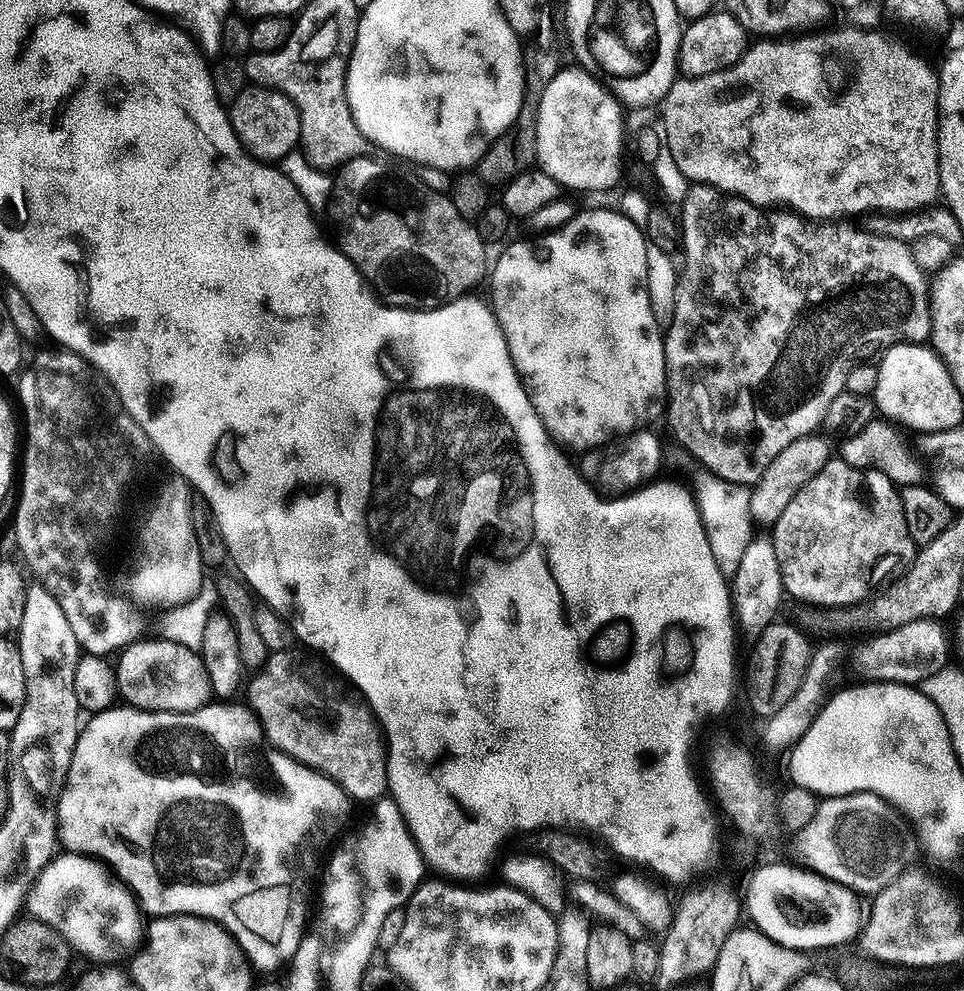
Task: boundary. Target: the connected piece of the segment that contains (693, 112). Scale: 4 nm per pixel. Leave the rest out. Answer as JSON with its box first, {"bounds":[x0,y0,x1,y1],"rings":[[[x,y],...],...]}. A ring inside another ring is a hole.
{"bounds":[662,28,941,222],"rings":[[[840,28],[837,32],[824,31],[816,30],[811,34],[799,35],[797,38],[760,38],[749,43],[747,51],[744,52],[744,58],[726,70],[718,70],[714,74],[706,74],[705,76],[677,78],[662,101],[662,109],[664,108],[662,135],[666,141],[666,150],[671,153],[674,162],[678,162],[678,170],[682,170],[684,177],[692,184],[708,184],[711,188],[719,188],[721,192],[735,194],[739,199],[752,206],[787,206],[791,211],[817,222],[828,222],[833,218],[852,218],[855,212],[912,212],[915,208],[924,208],[927,204],[934,203],[941,195],[940,166],[936,153],[936,127],[940,124],[940,78],[937,69],[933,65],[931,68],[918,53],[911,52],[906,45],[899,44],[898,41],[891,40],[890,37],[883,36],[880,32],[867,32],[864,28]]]}

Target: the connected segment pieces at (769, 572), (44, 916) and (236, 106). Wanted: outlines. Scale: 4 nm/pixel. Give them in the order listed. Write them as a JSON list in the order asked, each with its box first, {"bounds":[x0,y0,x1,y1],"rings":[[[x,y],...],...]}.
[{"bounds":[729,537,784,643],"rings":[[[753,537],[747,544],[738,568],[730,577],[729,592],[731,594],[733,621],[737,631],[748,640],[755,643],[762,630],[777,619],[780,602],[784,599],[784,584],[781,582],[781,570],[778,566],[777,552],[769,537]]]},{"bounds":[26,851,146,966],"rings":[[[61,851],[52,857],[41,870],[26,897],[26,912],[33,920],[40,920],[53,928],[68,943],[73,953],[85,956],[100,966],[108,966],[119,956],[127,957],[139,949],[146,935],[146,920],[142,909],[132,895],[131,889],[123,880],[117,878],[101,861],[91,856],[81,856],[78,852]]]},{"bounds":[228,86,300,162],"rings":[[[259,86],[249,87],[238,94],[228,108],[228,117],[234,126],[234,134],[242,142],[242,146],[251,156],[265,162],[283,161],[286,154],[290,154],[300,142],[300,115],[281,92],[273,88]]]}]

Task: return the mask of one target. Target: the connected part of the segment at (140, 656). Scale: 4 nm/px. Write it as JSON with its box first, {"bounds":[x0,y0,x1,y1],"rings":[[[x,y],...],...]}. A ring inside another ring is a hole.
{"bounds":[115,638,213,712],"rings":[[[137,638],[115,661],[116,690],[125,705],[151,712],[189,712],[213,699],[211,680],[199,651],[163,638]]]}

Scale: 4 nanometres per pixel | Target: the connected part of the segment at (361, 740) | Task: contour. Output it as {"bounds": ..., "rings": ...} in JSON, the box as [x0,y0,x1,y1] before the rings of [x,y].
{"bounds":[246,646,388,802],"rings":[[[300,646],[271,653],[253,676],[246,700],[260,719],[263,735],[275,747],[329,776],[353,801],[375,802],[388,792],[386,736],[367,700],[344,676],[333,671],[319,655]]]}

